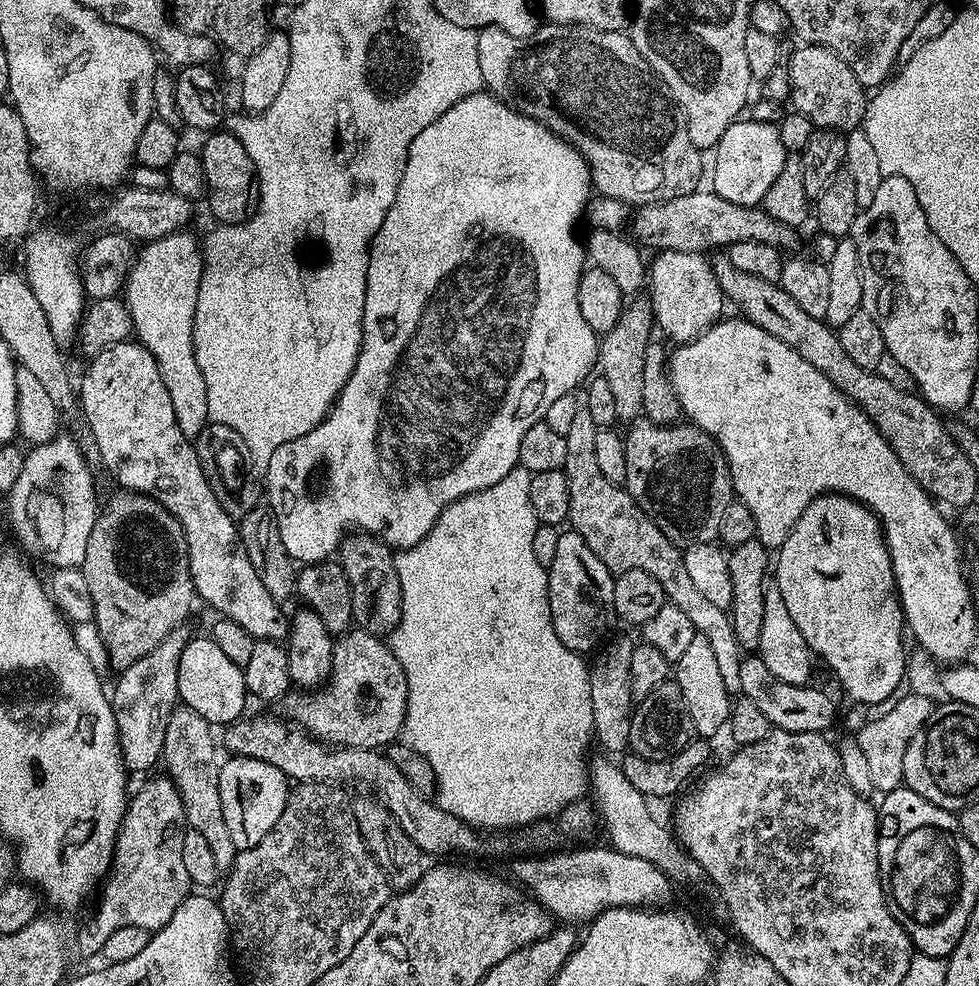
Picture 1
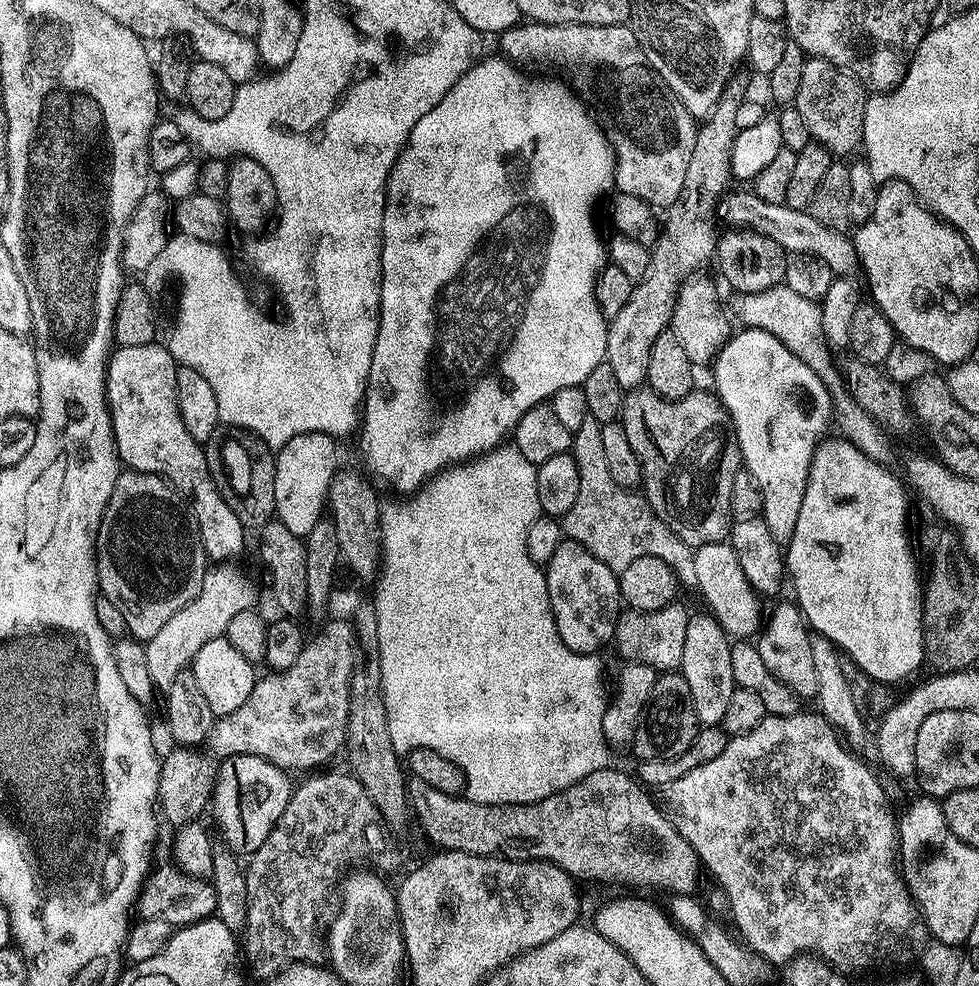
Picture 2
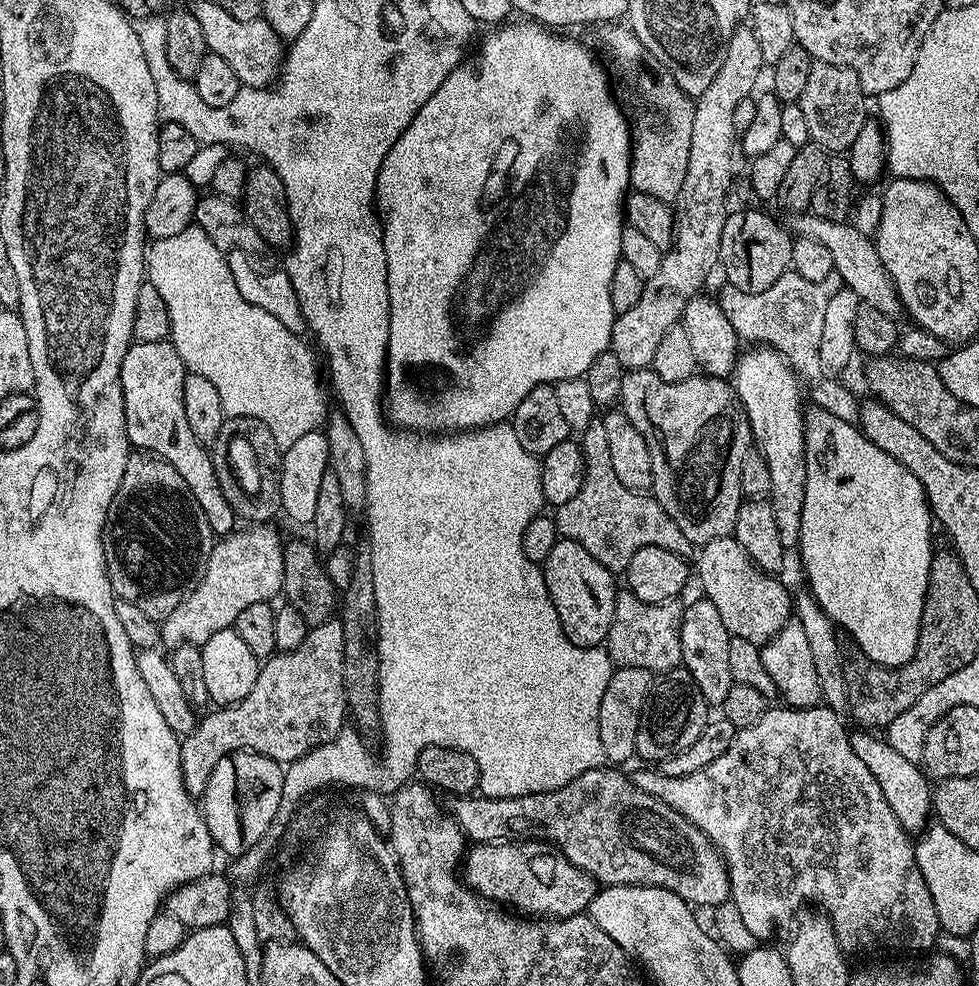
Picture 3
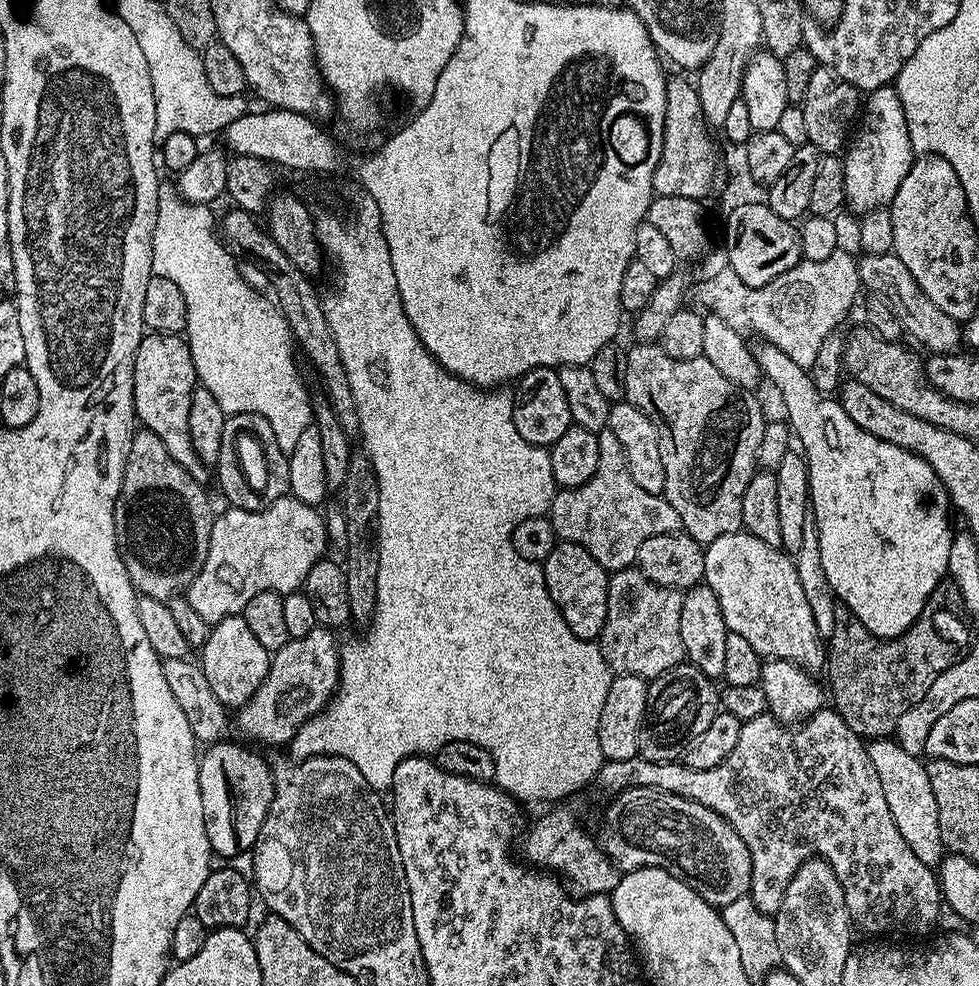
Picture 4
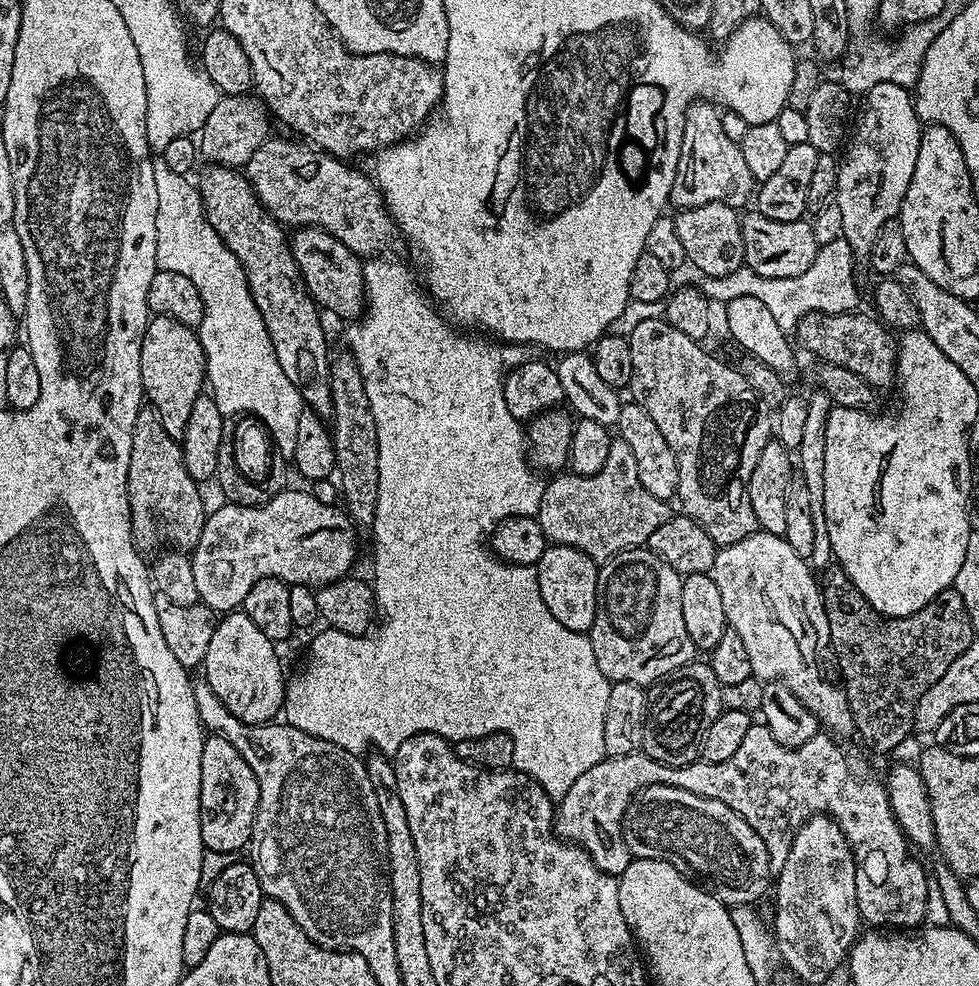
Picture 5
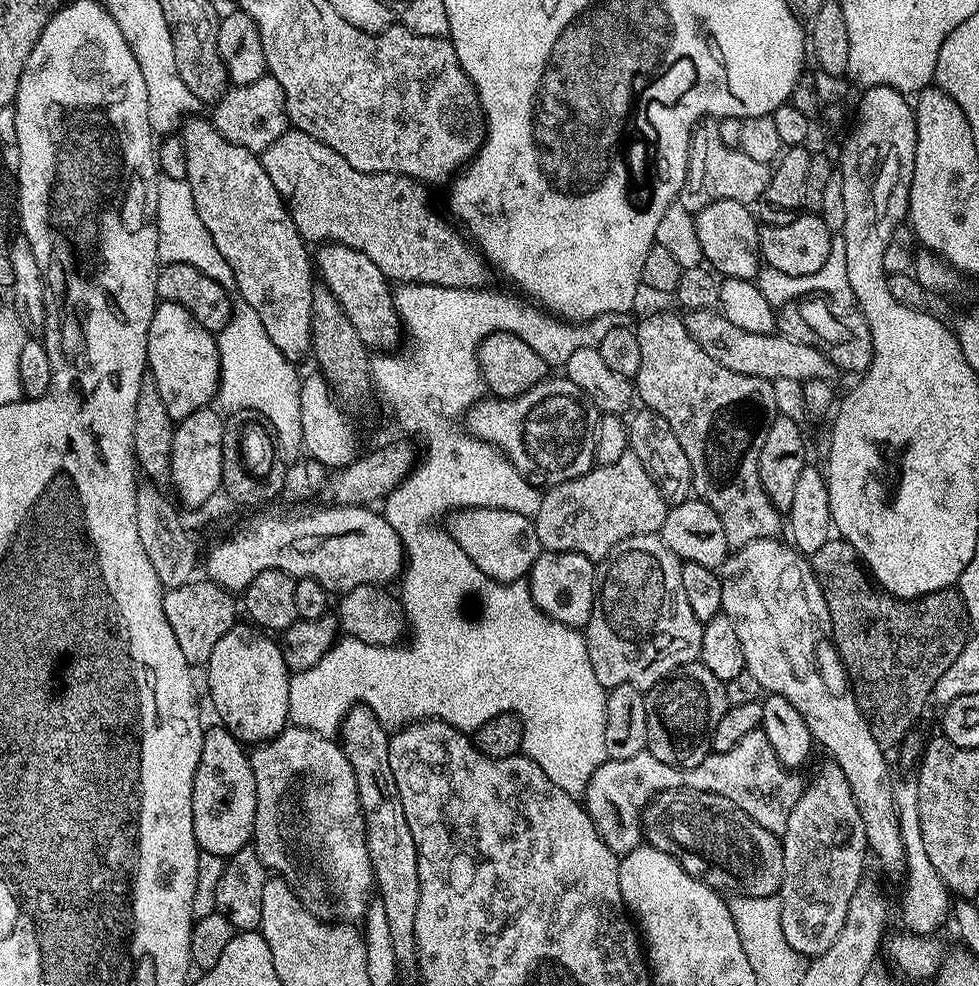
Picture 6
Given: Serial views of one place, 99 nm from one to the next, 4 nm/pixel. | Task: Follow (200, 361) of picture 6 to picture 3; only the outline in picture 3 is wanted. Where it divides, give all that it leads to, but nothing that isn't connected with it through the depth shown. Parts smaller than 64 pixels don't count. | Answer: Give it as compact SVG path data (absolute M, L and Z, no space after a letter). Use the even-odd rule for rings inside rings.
M168 340L134 342L129 346L126 358L122 358L120 375L128 443L133 449L150 452L170 462L170 466L182 474L182 482L190 486L190 494L194 494L198 506L202 506L202 514L206 514L213 533L222 537L237 527L238 517L230 502L226 502L222 486L218 486L211 451L194 438L194 430L190 430L190 422L186 422L186 402L182 402L185 375L182 358Z

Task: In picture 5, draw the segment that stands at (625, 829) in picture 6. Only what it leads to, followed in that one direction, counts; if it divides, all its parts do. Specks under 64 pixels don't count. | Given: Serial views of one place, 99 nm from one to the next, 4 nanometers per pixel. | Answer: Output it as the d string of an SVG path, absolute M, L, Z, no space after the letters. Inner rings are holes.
M753 722L745 740L738 746L738 751L726 758L726 762L706 762L698 758L692 764L671 768L669 764L660 764L650 758L643 750L625 756L605 755L598 766L590 766L590 770L586 770L586 774L574 782L574 786L570 786L570 790L566 790L566 794L555 805L554 831L560 839L584 848L598 870L619 878L634 858L624 841L624 815L628 803L644 788L665 784L717 800L730 806L730 810L742 814L742 818L754 826L758 838L766 842L770 866L773 873L779 874L800 827L814 815L827 814L840 824L852 848L852 857L856 863L856 905L861 921L865 925L883 926L888 930L919 928L925 923L927 914L929 873L924 873L923 866L908 853L910 843L892 812L887 787L881 781L879 784L872 776L856 776L847 754L835 743L839 744L831 735L817 734L810 738L810 742L802 742L800 748L787 748L778 742L778 738L774 738L774 734L770 734L764 723Z

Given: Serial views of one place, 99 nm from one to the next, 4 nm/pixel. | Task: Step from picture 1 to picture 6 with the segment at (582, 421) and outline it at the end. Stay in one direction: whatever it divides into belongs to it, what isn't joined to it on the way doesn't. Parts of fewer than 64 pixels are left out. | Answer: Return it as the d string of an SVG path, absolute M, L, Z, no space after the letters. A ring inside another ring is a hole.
M629 450L618 462L594 466L570 482L547 489L534 523L543 551L577 552L599 562L626 538L659 533L669 507L646 466Z

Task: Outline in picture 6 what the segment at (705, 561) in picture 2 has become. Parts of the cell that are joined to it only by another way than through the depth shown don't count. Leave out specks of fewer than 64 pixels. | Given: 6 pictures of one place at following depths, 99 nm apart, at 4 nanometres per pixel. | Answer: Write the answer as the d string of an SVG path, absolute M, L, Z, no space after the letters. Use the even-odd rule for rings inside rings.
M776 538L751 540L746 546L735 549L724 561L718 569L722 582L723 615L734 622L738 642L742 642L745 669L754 674L754 678L758 678L765 693L786 698L786 702L790 702L790 706L802 714L806 726L810 726L813 741L819 747L821 744L832 755L829 756L831 763L837 764L842 774L846 774L846 782L850 782L858 814L862 814L862 822L866 826L868 852L876 855L877 862L886 871L903 873L905 862L902 833L892 793L894 776L888 773L885 749L874 742L874 734L870 734L870 726L866 726L866 718L854 698L852 685L848 683L848 675L844 672L844 663L835 647L824 648L824 643L827 645L832 635L832 623L811 563L795 548L780 542Z

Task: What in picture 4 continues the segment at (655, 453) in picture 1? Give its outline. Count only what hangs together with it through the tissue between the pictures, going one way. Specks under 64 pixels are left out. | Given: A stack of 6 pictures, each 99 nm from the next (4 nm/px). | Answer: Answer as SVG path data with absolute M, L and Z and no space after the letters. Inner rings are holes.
M636 342L633 345L633 348L627 349L626 352L626 390L624 394L631 404L638 406L638 410L642 410L642 414L646 414L646 418L650 418L650 422L654 422L654 430L658 430L658 451L662 453L662 467L666 469L666 486L662 495L664 499L672 503L674 510L678 510L681 529L687 532L690 538L694 538L699 544L705 546L714 542L714 538L718 538L722 534L741 531L744 527L742 522L742 494L746 494L746 486L750 486L750 478L758 471L756 451L762 442L766 423L766 415L764 416L759 402L756 401L757 393L734 386L734 382L730 382L730 378L722 375L703 355L698 358L675 360L670 358L670 354L666 354L666 350L660 347L659 343Z

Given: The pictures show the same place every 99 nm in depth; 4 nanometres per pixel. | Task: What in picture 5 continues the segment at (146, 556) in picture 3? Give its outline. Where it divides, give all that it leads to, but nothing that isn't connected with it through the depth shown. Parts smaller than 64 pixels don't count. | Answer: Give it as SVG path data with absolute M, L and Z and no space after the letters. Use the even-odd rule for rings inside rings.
M150 406L141 407L134 422L134 438L128 467L128 498L132 515L132 540L142 554L155 548L191 550L202 538L206 507L200 497L201 485L186 470L183 447L166 434L158 414Z

